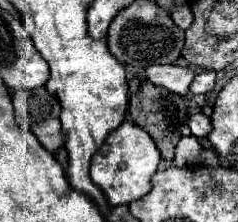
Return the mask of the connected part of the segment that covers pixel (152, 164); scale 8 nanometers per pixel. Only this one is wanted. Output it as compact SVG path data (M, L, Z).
M121 124L113 134L107 136L99 152L93 156L91 162L91 180L105 192L111 206L131 204L133 200L143 198L151 190L151 178L157 172L161 162L159 150L155 142L143 128L135 128L135 124Z

